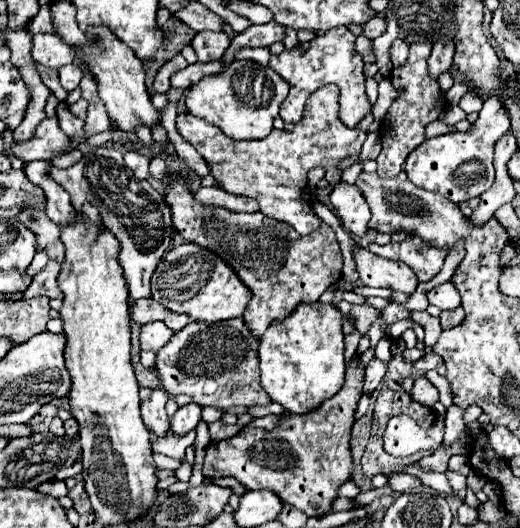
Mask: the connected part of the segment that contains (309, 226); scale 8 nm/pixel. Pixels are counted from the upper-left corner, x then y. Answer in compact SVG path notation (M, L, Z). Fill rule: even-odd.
M325 84L309 96L305 114L291 132L273 128L263 140L237 142L223 136L223 132L211 124L193 124L193 116L185 110L177 114L177 130L207 160L209 174L217 180L221 190L257 200L263 216L287 222L299 234L311 234L321 224L311 210L307 172L321 166L327 172L327 180L341 180L343 172L339 170L339 162L357 156L367 136L363 130L347 128L339 120L339 90L335 84Z

